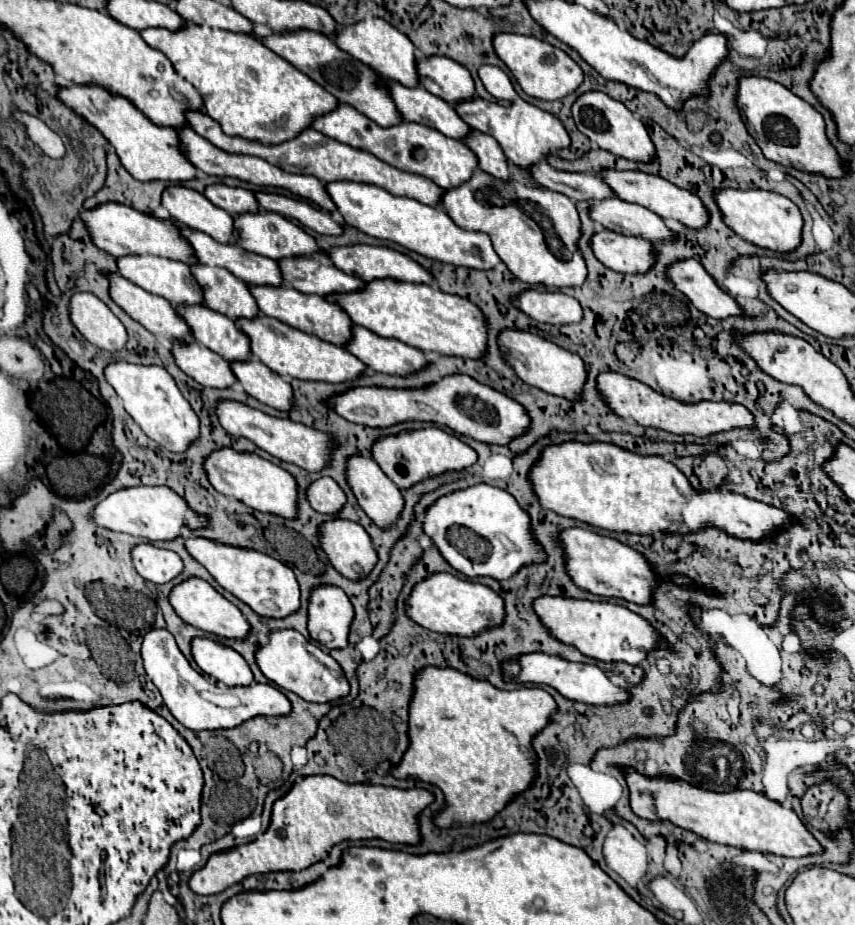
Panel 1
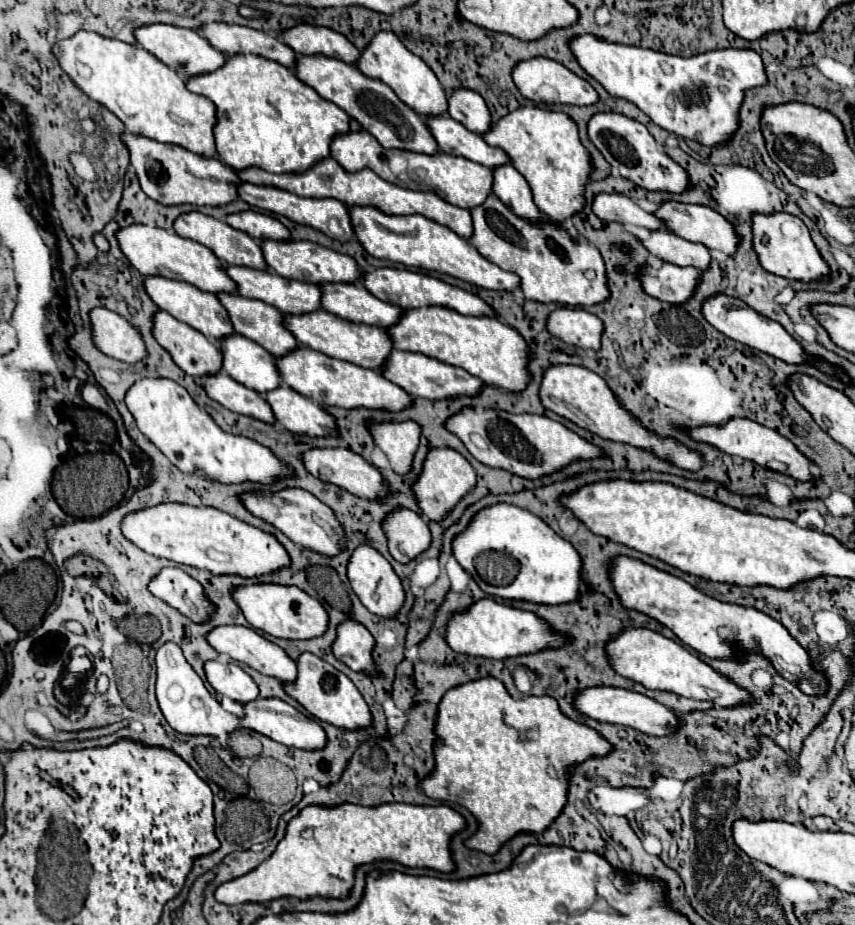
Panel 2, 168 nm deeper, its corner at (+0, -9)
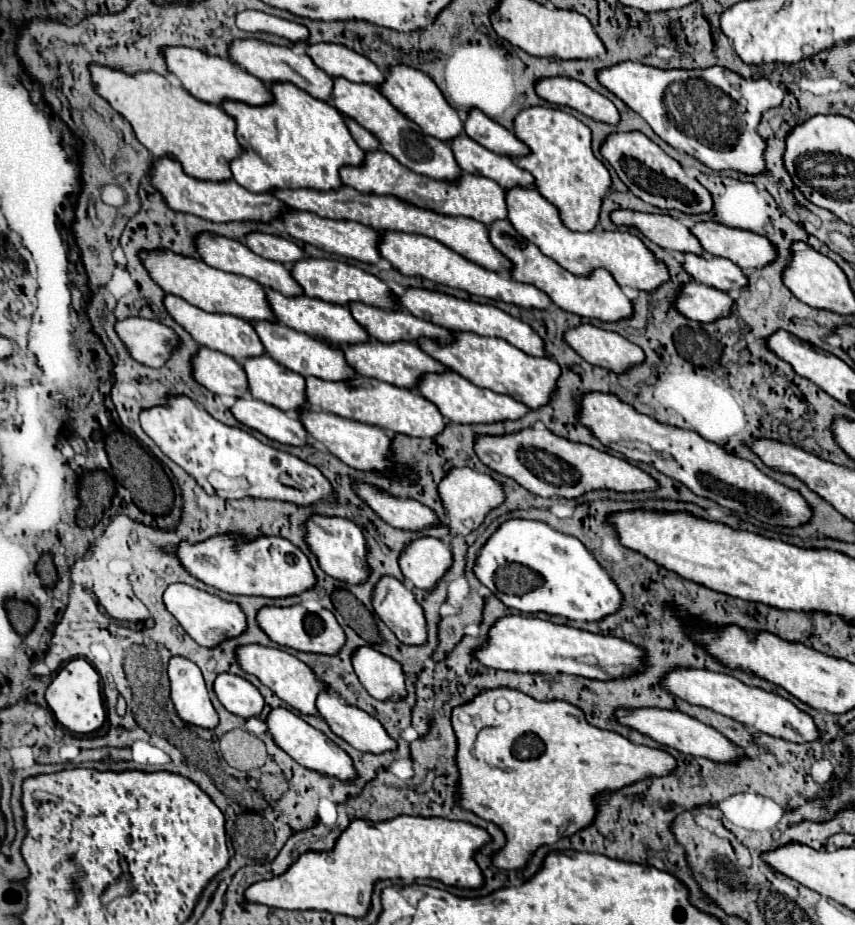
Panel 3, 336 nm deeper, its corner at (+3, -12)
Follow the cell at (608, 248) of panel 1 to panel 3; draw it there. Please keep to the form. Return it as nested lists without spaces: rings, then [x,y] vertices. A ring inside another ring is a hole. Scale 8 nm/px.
[[[690,280],[682,284],[676,300],[672,300],[674,308],[690,320],[698,322],[714,322],[720,316],[726,316],[732,306],[732,296],[718,288],[700,284]]]

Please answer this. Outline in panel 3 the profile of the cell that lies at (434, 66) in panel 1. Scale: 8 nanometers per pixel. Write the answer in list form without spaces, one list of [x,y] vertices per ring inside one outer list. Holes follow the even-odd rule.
[[[476,108],[468,112],[468,118],[464,122],[464,132],[474,142],[482,144],[484,148],[490,148],[492,152],[498,152],[510,158],[528,154],[528,148],[508,128],[500,126],[498,122],[488,118],[484,112],[478,112]]]

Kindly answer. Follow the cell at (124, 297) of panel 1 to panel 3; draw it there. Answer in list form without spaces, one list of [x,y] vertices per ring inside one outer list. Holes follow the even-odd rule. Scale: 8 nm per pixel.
[[[200,346],[198,352],[190,358],[192,378],[220,396],[246,396],[248,384],[242,366],[222,352],[214,352],[206,346]]]

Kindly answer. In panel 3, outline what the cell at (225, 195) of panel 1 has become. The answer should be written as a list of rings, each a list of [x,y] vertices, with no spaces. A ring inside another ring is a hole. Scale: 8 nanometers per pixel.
[[[250,232],[250,234],[246,234],[244,244],[252,252],[256,252],[260,256],[266,256],[268,260],[282,262],[282,264],[292,264],[294,260],[302,258],[302,250],[292,240],[286,240],[286,238],[274,236],[274,234]]]

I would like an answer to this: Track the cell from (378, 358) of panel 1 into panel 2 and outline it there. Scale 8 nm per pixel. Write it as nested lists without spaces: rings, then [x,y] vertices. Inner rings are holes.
[[[393,351],[391,357],[385,361],[385,365],[381,367],[381,375],[387,377],[389,381],[393,381],[395,385],[399,385],[401,389],[405,389],[407,393],[419,395],[423,399],[433,399],[433,401],[455,399],[455,397],[477,397],[477,395],[481,395],[481,391],[485,387],[485,383],[481,379],[471,377],[461,367],[453,367],[453,365],[441,363],[437,359],[425,357],[421,353],[409,353],[409,351]]]

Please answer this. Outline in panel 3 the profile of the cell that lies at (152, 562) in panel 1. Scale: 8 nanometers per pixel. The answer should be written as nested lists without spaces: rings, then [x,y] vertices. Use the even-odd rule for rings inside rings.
[[[174,582],[166,588],[164,596],[166,610],[180,622],[180,626],[200,644],[200,646],[216,646],[228,636],[238,636],[246,628],[246,616],[234,602],[224,602],[218,596],[212,596],[204,590],[198,590],[184,582]]]

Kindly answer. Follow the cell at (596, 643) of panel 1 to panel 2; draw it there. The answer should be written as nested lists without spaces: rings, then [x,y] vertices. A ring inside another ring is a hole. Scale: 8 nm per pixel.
[[[635,627],[625,629],[619,637],[609,641],[607,657],[619,675],[641,683],[645,689],[659,689],[681,697],[711,701],[717,707],[737,707],[737,705],[755,703],[753,695],[747,689],[733,683],[727,675],[715,671],[699,657],[691,655],[683,645],[649,629],[635,629]]]

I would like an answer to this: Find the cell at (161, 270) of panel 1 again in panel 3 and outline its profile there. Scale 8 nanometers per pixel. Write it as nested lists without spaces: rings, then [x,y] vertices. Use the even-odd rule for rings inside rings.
[[[166,294],[164,296],[164,306],[168,310],[168,314],[200,344],[200,346],[206,346],[206,348],[212,348],[212,350],[218,350],[222,354],[228,354],[232,356],[236,362],[242,362],[244,358],[248,356],[260,356],[264,354],[264,348],[262,348],[262,342],[258,340],[252,324],[248,320],[242,320],[238,316],[230,316],[230,314],[212,314],[212,312],[206,312],[198,306],[192,306],[188,304],[186,300],[182,300],[180,296],[174,296],[174,294]]]

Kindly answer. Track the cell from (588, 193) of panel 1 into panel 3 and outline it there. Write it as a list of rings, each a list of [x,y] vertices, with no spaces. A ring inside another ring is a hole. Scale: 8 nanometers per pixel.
[[[620,208],[610,214],[610,220],[616,226],[628,226],[640,230],[646,238],[650,238],[654,244],[660,244],[662,248],[674,252],[704,254],[696,236],[692,236],[686,226],[682,226],[668,214],[646,214],[646,212]]]

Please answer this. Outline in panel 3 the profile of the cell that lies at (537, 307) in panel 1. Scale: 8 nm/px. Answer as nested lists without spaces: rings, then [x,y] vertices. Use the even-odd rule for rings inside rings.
[[[578,324],[578,326],[574,326],[574,328],[568,328],[568,330],[564,332],[564,340],[566,340],[566,344],[568,344],[576,354],[580,354],[586,362],[590,362],[590,364],[594,364],[594,366],[602,366],[602,368],[614,370],[614,372],[624,372],[624,370],[628,370],[630,366],[640,364],[640,362],[644,360],[644,352],[642,352],[636,344],[628,342],[626,338],[622,338],[622,336],[616,334],[616,332],[602,330],[602,328],[594,326],[594,324]]]

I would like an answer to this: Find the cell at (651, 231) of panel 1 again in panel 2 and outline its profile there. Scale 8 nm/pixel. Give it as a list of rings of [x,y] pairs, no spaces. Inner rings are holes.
[[[665,229],[653,231],[651,237],[643,241],[643,245],[649,249],[651,255],[679,267],[695,267],[699,271],[705,271],[711,263],[711,253],[705,245],[691,243]]]

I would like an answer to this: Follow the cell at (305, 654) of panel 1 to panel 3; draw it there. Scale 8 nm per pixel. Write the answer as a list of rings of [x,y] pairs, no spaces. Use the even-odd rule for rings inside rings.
[[[322,690],[316,698],[316,710],[318,710],[318,716],[330,726],[330,730],[340,736],[342,740],[346,740],[350,746],[354,746],[356,750],[360,752],[372,752],[372,754],[380,754],[380,752],[386,752],[386,750],[394,750],[396,748],[396,742],[386,734],[386,730],[382,728],[382,724],[370,716],[368,712],[348,704],[346,700],[340,698],[340,694],[336,692],[328,692],[328,690]]]

